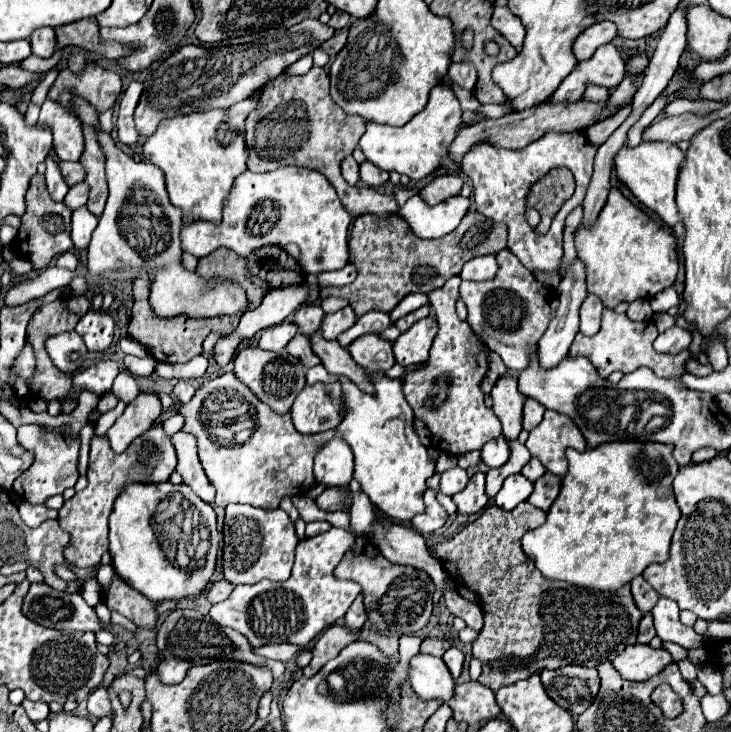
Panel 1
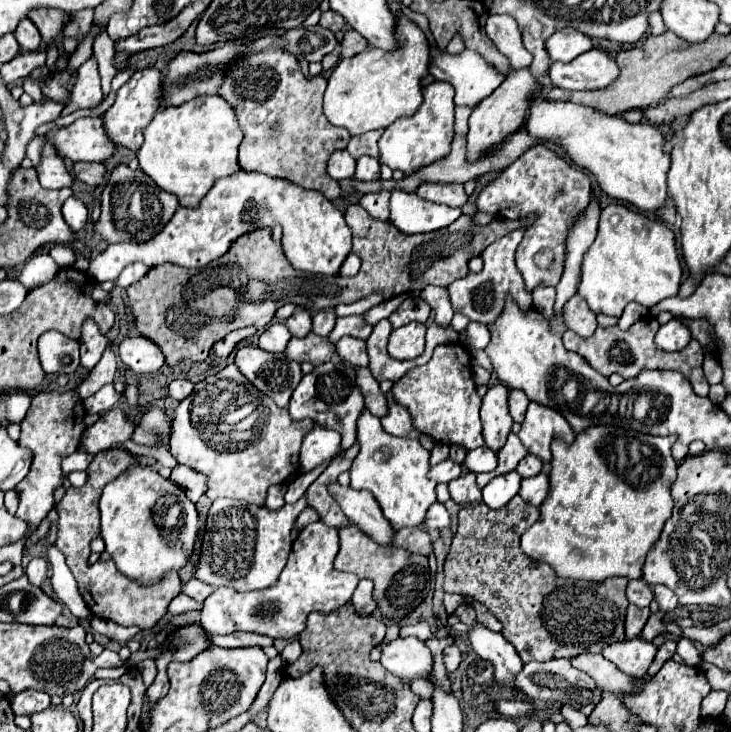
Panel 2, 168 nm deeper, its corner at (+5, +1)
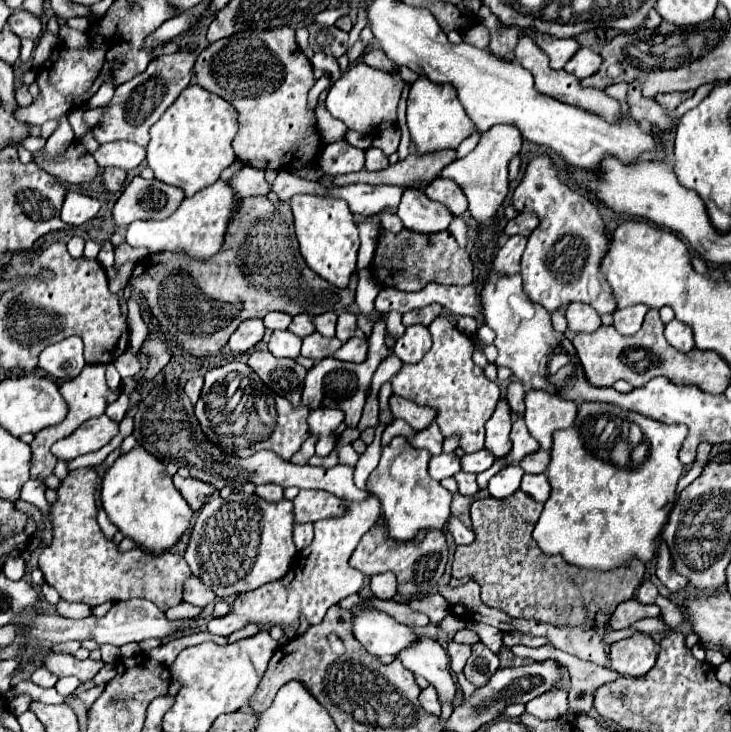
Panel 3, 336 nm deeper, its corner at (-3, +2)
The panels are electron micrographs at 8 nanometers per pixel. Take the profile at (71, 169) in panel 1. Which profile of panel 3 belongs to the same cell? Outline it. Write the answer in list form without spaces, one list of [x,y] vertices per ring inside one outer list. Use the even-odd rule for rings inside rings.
[[[106,168],[102,172],[102,178],[104,178],[104,186],[110,192],[118,192],[124,186],[124,182],[126,182],[126,172],[118,170],[118,168]]]

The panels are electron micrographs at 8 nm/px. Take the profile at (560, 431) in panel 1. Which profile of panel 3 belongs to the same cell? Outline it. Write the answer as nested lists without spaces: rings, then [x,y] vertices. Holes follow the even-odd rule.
[[[528,390],[524,394],[524,404],[526,426],[546,452],[552,448],[552,432],[572,426],[576,418],[576,404],[562,398],[558,392],[550,394],[544,390]]]

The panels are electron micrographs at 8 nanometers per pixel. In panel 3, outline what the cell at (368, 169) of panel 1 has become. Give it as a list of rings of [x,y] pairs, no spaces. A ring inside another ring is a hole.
[[[368,148],[366,150],[366,170],[374,172],[374,170],[384,170],[388,166],[388,156],[378,150],[378,148]]]

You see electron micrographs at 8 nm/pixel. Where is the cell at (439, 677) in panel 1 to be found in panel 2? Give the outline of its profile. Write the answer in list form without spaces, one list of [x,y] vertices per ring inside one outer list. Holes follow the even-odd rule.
[[[398,637],[396,641],[388,643],[380,657],[382,665],[406,683],[412,683],[418,677],[430,675],[434,669],[434,659],[428,647],[416,637]]]

